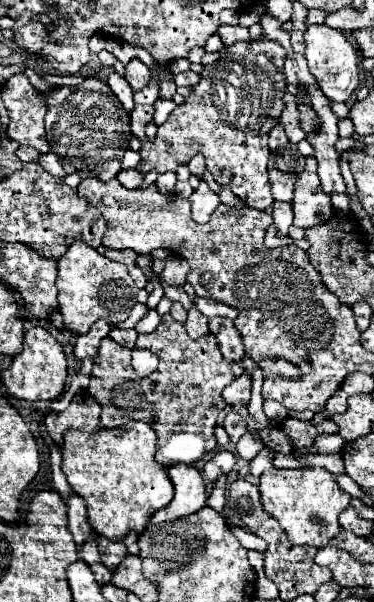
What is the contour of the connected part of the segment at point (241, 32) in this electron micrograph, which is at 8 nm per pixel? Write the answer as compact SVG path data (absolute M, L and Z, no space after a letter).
M221 24L217 28L217 36L221 38L221 42L225 46L235 44L237 40L249 40L249 30L243 26L229 26L229 24Z

